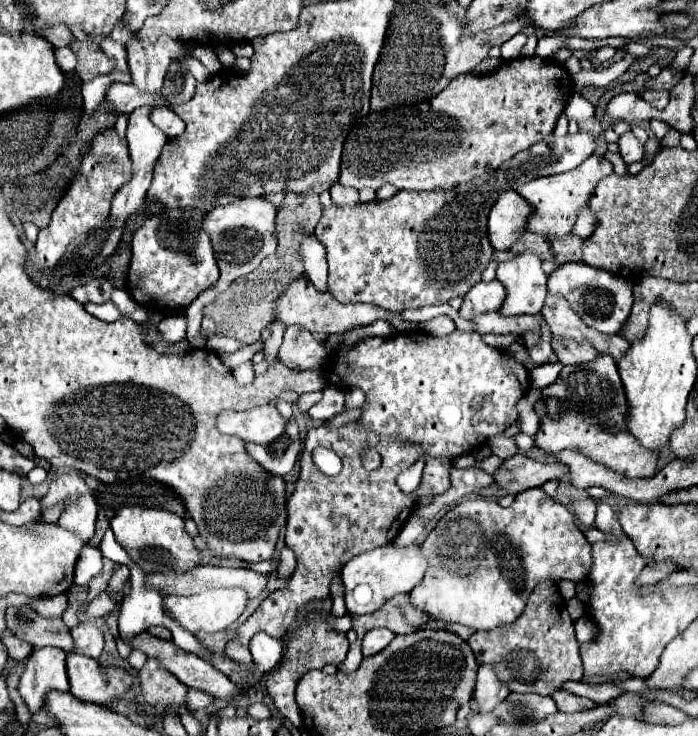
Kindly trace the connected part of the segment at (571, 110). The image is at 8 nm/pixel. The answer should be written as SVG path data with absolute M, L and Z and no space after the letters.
M577 92L569 98L569 102L565 106L565 116L569 120L575 120L575 122L585 122L593 114L595 114L595 106L589 100L585 100L581 94L577 94Z

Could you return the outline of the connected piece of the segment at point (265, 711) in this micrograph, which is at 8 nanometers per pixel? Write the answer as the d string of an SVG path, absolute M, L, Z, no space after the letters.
M255 702L255 704L251 704L249 708L247 708L247 716L251 718L255 718L255 720L263 720L263 718L269 718L271 716L271 712L269 712L269 708L263 704L263 702Z

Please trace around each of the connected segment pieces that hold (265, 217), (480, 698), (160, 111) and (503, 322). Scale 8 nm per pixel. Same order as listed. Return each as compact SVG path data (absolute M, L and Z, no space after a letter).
M239 198L227 206L217 206L215 210L211 210L205 220L203 220L203 230L211 236L211 244L215 250L215 260L219 266L219 280L213 288L205 290L203 294L199 294L199 298L195 302L191 302L191 306L187 308L187 340L195 346L195 344L203 344L199 338L199 328L201 328L201 308L209 302L215 300L217 294L221 294L223 290L227 290L227 286L231 282L235 282L237 278L247 276L251 270L255 270L261 260L269 254L275 252L277 246L277 236L275 236L275 216L277 216L277 208L267 202L265 198Z
M479 666L477 686L475 686L475 694L473 694L473 698L479 706L479 712L487 714L499 702L503 702L507 698L507 694L509 694L509 688L497 680L493 670L489 666Z
M159 106L159 108L153 108L151 112L151 122L165 132L165 136L173 138L173 136L179 136L183 134L185 130L185 122L167 106Z
M487 312L477 316L475 320L477 332L479 334L513 334L513 336L523 336L527 332L535 332L541 334L541 324L543 324L543 316L535 314L535 316L499 316L497 312Z

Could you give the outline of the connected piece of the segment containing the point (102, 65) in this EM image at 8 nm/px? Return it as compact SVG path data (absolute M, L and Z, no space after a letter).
M89 38L85 42L75 40L71 44L71 50L77 56L75 72L79 74L81 80L91 80L91 78L95 78L99 74L107 74L115 68L113 60L105 56L105 52L99 48L97 40L93 40L93 38Z

